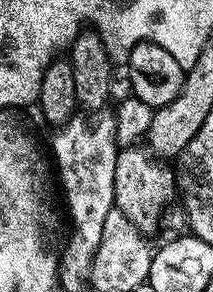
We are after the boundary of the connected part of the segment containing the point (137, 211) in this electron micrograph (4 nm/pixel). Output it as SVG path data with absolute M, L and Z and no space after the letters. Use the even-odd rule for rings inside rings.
M145 144L119 148L114 176L114 207L124 211L140 232L153 235L163 224L166 204L176 197L175 170L165 169L163 162ZM163 208L163 209L162 209Z

